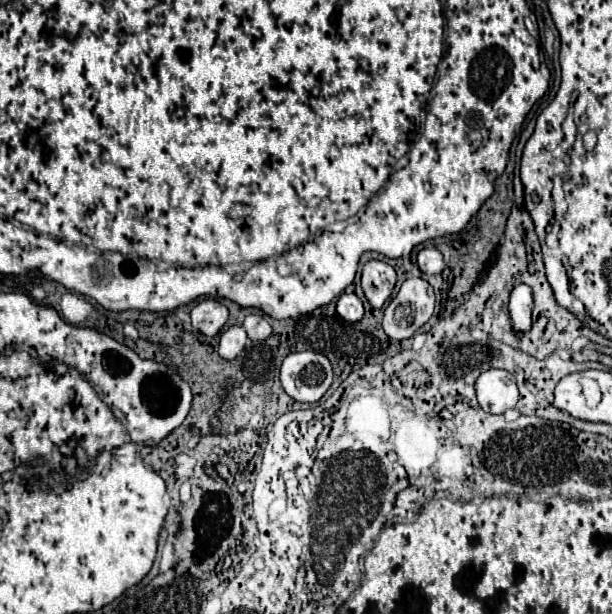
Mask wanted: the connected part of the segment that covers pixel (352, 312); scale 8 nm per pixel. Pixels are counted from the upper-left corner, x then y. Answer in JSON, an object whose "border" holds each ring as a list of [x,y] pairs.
{"border":[[[343,293],[337,299],[335,311],[341,319],[355,323],[355,321],[361,321],[361,317],[363,317],[363,303],[355,293]]]}

